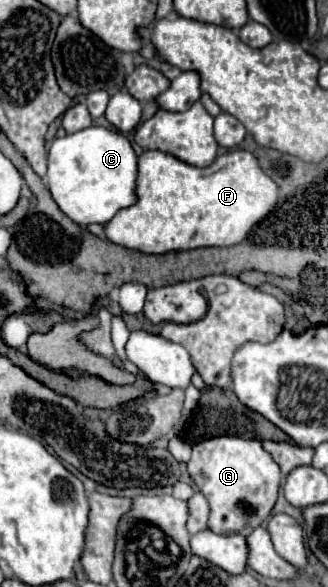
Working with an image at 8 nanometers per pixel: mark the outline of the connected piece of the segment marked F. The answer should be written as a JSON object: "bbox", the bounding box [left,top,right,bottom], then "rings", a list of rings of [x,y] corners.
{"bbox":[104,151,278,253],"rings":[[[144,151],[138,157],[136,199],[138,201],[134,205],[120,209],[112,221],[104,223],[106,239],[142,253],[168,253],[198,247],[230,247],[242,243],[250,229],[276,205],[278,187],[268,175],[262,173],[256,157],[248,151],[230,151],[217,156],[214,165],[206,169],[188,165],[164,151]]]}

